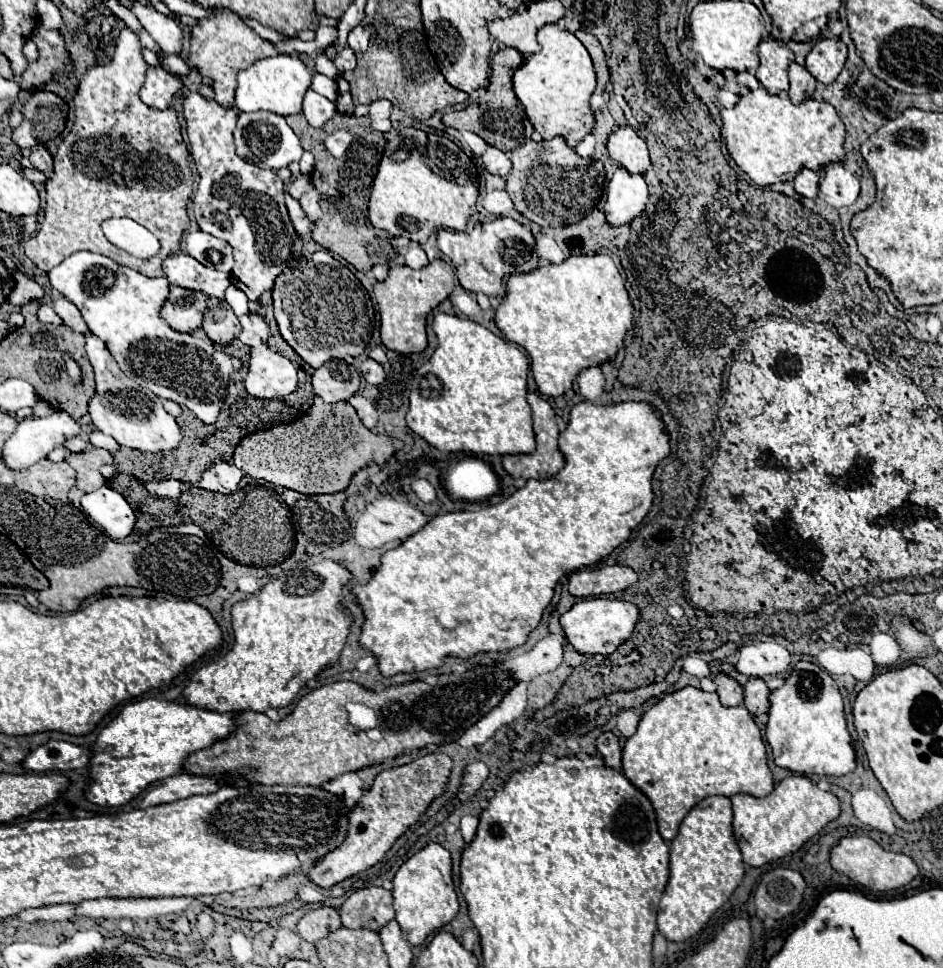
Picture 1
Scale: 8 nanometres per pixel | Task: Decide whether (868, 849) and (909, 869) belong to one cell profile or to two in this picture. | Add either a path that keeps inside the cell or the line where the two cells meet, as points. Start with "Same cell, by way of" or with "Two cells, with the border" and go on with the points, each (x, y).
Same cell, by way of (896, 866)

